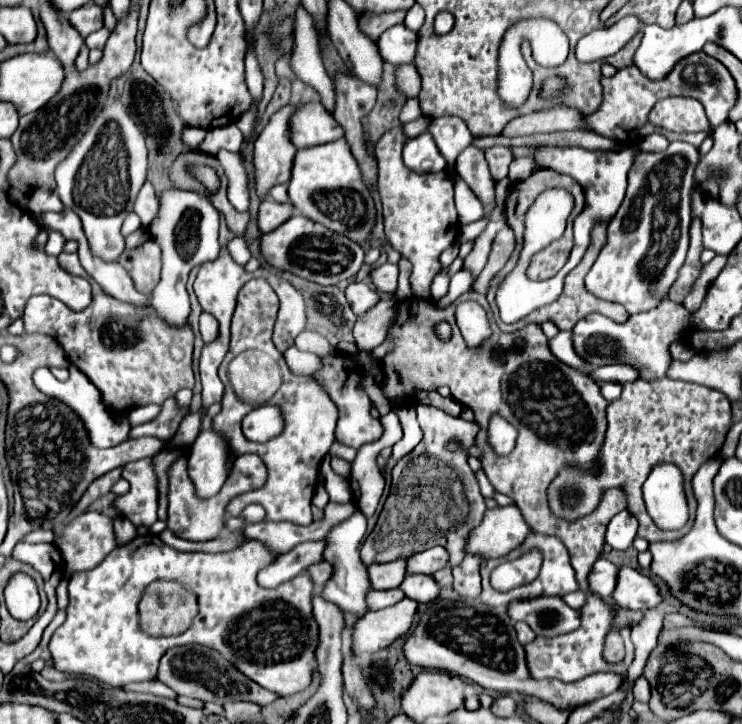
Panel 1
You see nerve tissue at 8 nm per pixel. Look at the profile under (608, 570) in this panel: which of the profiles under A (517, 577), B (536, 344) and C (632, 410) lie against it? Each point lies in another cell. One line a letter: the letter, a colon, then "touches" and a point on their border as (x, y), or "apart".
A: apart
B: touches (589, 572)
C: apart

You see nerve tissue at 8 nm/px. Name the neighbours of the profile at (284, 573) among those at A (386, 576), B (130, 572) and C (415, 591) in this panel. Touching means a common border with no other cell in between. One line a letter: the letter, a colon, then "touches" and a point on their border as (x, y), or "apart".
A: apart
B: touches (280, 583)
C: apart

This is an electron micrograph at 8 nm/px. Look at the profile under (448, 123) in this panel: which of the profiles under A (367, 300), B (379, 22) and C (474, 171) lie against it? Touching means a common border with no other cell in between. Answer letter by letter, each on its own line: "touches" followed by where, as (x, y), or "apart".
A: apart
B: apart
C: touches (458, 155)

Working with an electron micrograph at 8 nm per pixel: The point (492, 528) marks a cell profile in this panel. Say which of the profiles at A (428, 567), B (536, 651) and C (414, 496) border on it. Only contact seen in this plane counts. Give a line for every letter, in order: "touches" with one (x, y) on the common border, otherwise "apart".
A: apart
B: apart
C: touches (469, 532)

